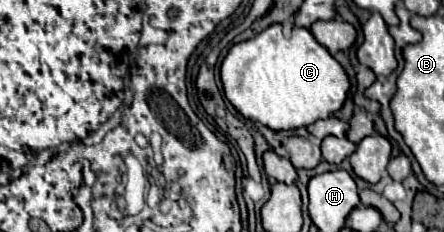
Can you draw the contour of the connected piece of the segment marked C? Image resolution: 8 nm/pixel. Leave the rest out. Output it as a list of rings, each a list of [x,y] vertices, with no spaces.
[[[274,23],[262,33],[254,35],[248,41],[236,43],[228,55],[224,57],[220,67],[220,77],[226,99],[234,105],[234,109],[244,119],[254,119],[266,127],[270,127],[270,119],[274,117],[274,131],[282,129],[298,129],[306,127],[318,119],[326,119],[336,113],[348,95],[350,81],[342,65],[322,47],[308,29],[292,27],[290,35],[284,35],[282,25]]]

